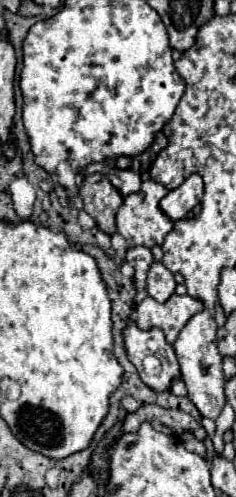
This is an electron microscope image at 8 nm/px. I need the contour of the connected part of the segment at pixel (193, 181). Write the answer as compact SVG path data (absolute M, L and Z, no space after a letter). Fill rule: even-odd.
M191 174L179 188L171 190L161 202L159 208L165 216L169 216L173 222L181 220L191 212L203 198L203 180L199 174Z

